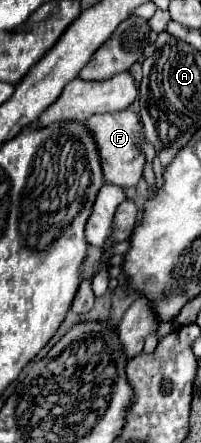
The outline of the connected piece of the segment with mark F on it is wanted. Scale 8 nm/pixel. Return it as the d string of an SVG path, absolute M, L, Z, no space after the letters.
M127 108L121 112L113 112L113 114L95 114L87 120L87 128L91 128L91 132L99 144L105 180L111 184L117 184L121 188L137 186L137 182L143 176L143 166L145 166L145 154L141 150L141 144L143 144L141 118L133 110Z

